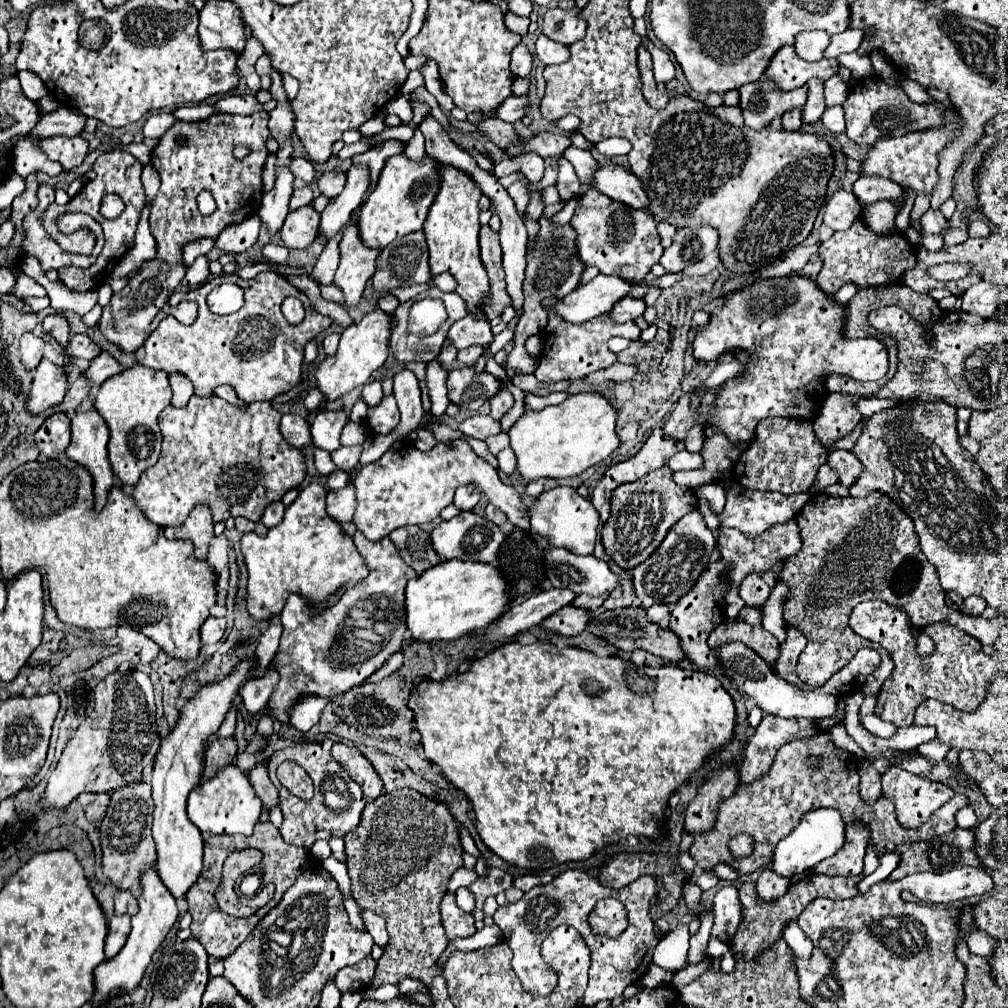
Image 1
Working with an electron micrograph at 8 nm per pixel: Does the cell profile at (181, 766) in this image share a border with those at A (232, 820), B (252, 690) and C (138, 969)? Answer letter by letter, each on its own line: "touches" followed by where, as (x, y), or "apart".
A: touches (186, 810)
B: touches (251, 680)
C: touches (163, 883)

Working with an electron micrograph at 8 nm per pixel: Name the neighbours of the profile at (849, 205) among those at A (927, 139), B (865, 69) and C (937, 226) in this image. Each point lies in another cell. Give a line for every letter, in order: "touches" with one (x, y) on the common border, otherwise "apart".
A: apart
B: apart
C: apart

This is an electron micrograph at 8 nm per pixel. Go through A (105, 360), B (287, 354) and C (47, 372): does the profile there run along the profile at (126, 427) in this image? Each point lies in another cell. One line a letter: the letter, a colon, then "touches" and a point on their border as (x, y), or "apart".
A: touches (110, 377)
B: touches (154, 369)
C: apart

